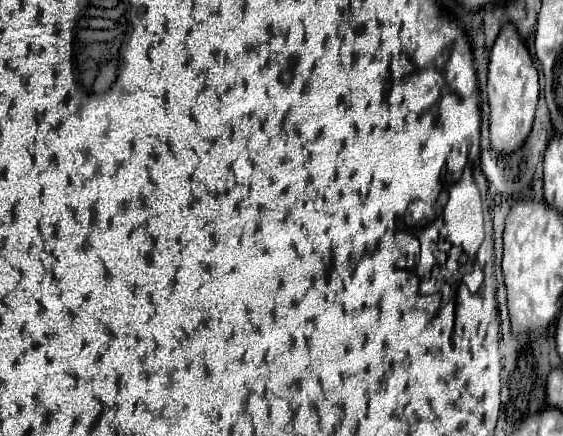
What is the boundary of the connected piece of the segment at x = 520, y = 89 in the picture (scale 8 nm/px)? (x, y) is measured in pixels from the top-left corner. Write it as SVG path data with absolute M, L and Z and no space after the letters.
M504 25L492 53L488 73L488 103L490 103L490 145L498 157L508 157L518 151L532 131L534 111L538 103L538 71L532 57L512 25Z

